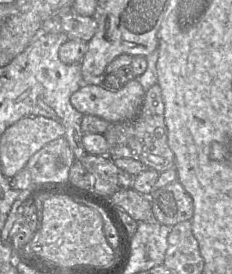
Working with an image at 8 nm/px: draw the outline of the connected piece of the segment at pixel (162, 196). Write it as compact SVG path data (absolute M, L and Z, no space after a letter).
M178 181L161 188L154 186L148 198L154 220L160 224L172 227L183 221L191 221L193 217L193 200Z

